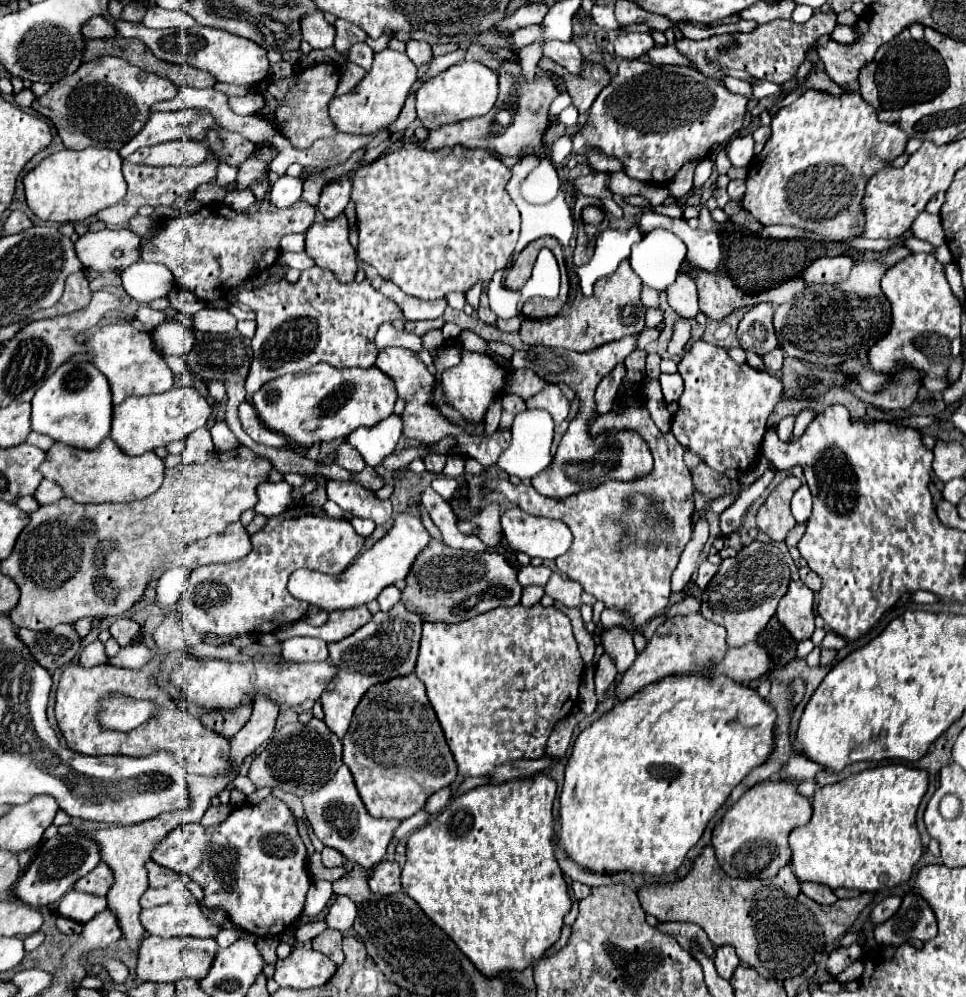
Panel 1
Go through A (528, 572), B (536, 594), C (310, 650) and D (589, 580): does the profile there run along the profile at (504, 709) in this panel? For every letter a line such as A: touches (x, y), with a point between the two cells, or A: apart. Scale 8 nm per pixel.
A: apart
B: touches (528, 606)
C: apart
D: apart

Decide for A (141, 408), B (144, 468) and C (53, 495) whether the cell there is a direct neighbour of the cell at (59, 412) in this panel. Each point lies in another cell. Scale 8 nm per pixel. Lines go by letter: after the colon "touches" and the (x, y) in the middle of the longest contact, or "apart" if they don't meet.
A: touches (111, 421)
B: touches (81, 448)
C: apart

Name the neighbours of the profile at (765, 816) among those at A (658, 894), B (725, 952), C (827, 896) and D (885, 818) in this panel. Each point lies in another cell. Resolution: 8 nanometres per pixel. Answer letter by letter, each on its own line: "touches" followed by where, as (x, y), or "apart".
A: touches (742, 877)
B: apart
C: apart
D: touches (795, 829)

